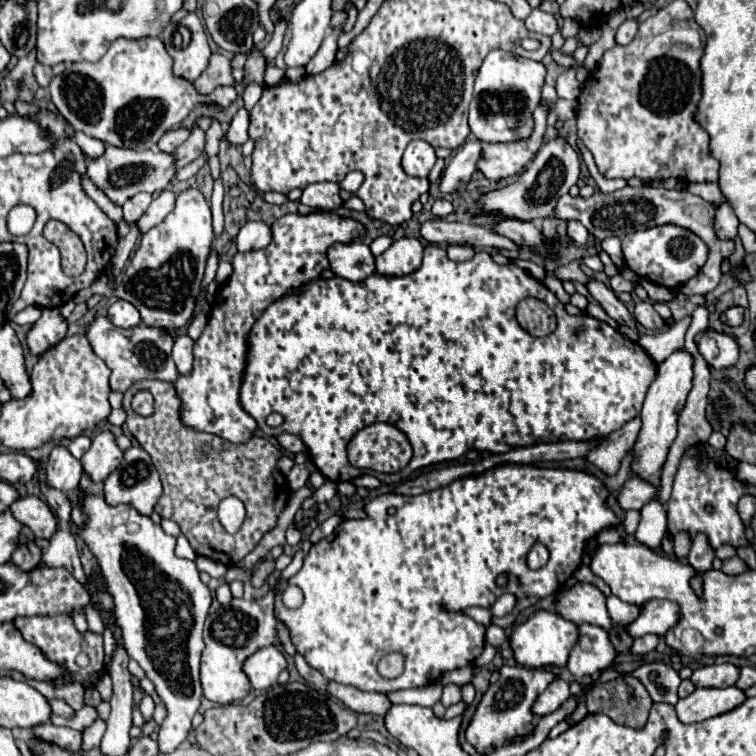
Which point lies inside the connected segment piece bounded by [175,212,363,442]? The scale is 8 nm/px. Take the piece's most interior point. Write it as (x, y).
(209, 397)

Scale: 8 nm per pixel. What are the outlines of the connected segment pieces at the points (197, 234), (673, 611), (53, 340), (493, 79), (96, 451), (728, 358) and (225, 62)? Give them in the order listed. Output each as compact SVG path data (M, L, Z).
M185 190L177 196L173 212L161 224L141 236L139 248L133 254L131 266L115 288L115 296L131 302L145 326L177 330L191 322L197 296L201 292L205 262L213 244L211 210L199 190Z
M649 600L641 604L637 620L633 620L625 630L631 638L645 634L663 636L673 624L677 624L677 604L671 600Z
M45 308L43 316L25 334L27 352L31 356L45 354L49 348L57 346L67 336L67 330L69 330L69 324L61 316L59 308Z
M493 50L479 68L475 78L473 100L469 106L469 128L481 142L517 142L533 134L533 112L541 100L545 66L535 60L513 56L511 52Z
M107 430L93 438L91 448L83 454L83 470L93 478L93 482L103 482L123 460L123 450L117 446L115 436Z
M703 332L699 340L699 352L713 370L725 370L737 364L739 344L729 334Z
M213 54L205 72L197 80L193 80L193 86L199 94L211 94L219 86L233 86L233 84L235 78L231 74L229 58L225 58L223 54Z

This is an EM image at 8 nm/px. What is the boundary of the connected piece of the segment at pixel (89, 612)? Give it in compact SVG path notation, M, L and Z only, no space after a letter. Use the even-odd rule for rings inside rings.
M89 604L89 608L85 610L85 616L87 616L87 624L89 624L89 630L93 634L103 634L105 632L105 626L103 626L103 620L101 616L95 612L95 608Z

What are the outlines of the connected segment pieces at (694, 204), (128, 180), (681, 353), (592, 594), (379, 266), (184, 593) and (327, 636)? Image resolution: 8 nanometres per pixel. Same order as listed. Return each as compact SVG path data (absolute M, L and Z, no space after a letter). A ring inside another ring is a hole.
M625 186L623 190L617 190L613 194L593 194L591 198L583 200L581 196L571 198L561 196L559 204L557 204L557 218L563 220L579 220L583 222L583 226L597 238L597 240L605 240L609 236L619 236L623 238L629 232L637 232L637 230L647 230L653 226L661 226L661 224L675 224L681 228L691 230L693 234L697 234L711 250L711 256L707 258L707 262L703 264L703 268L697 272L697 276L689 278L685 284L679 286L679 292L683 292L685 296L693 296L693 294L707 294L711 292L719 280L721 280L721 260L727 258L733 252L733 242L731 240L717 240L715 232L713 232L713 218L715 218L715 210L709 202L705 202L699 196L689 194L687 190L667 190L667 188L631 188Z
M107 146L105 156L97 160L87 160L85 166L87 166L87 176L93 180L93 184L101 192L105 192L107 198L117 206L123 206L131 196L139 192L153 194L165 190L175 174L175 164L171 154L151 152L151 150L133 152L129 148L113 148L113 146Z
M685 348L675 350L663 364L659 364L657 378L651 384L647 398L643 402L643 410L641 410L643 428L635 442L635 462L633 462L633 472L649 482L659 484L661 468L663 468L663 464L667 460L667 452L677 436L679 412L687 400L687 394L691 392L691 382L693 382L693 356Z
M579 582L573 588L557 592L555 612L575 624L589 622L605 630L613 628L613 622L605 606L605 596L593 584Z
M401 238L375 258L375 272L381 276L407 276L421 266L421 258L421 242L417 238Z
M77 492L71 494L73 522L79 528L81 538L97 556L101 572L105 576L107 588L115 602L117 624L123 630L123 640L129 656L145 670L145 676L155 684L163 706L167 708L167 718L159 730L159 750L173 752L181 746L191 730L191 718L201 704L201 682L199 682L199 658L205 648L203 644L203 622L211 606L209 588L199 580L199 570L193 560L175 556L175 538L165 534L159 524L153 524L149 516L141 516L129 506L109 506L99 496L85 496L85 512L77 508Z
M499 464L491 470L485 470L485 472L479 472L479 474L471 474L471 476L465 476L465 478L457 478L453 480L451 484L447 486L441 486L437 490L431 490L431 492L423 492L419 496L399 496L399 494L383 494L383 496L377 496L375 500L367 502L363 506L365 512L369 512L367 518L361 518L361 520L343 520L335 532L327 538L323 538L321 542L313 544L309 554L305 556L305 562L303 562L303 568L295 574L295 586L299 586L305 594L305 600L303 604L297 608L297 610L289 610L287 606L283 606L281 602L281 596L277 594L277 600L275 600L275 618L283 620L291 632L291 640L297 648L299 654L305 656L307 664L313 666L315 670L319 670L327 680L335 680L335 682L341 682L341 684L351 684L359 690L367 690L367 692L393 692L393 690L401 690L401 688L419 688L419 686L429 686L429 684L435 684L443 672L449 672L449 670L455 670L455 668L463 668L463 666L469 666L475 662L475 658L483 652L483 644L485 644L485 626L477 624L475 620L471 620L469 616L465 616L463 608L469 608L469 606L481 606L481 608L489 608L495 604L495 600L503 594L503 592L511 592L517 596L517 606L511 614L503 616L503 618L491 618L491 624L495 626L501 626L501 628L509 628L517 614L529 606L533 606L537 600L557 592L569 578L571 574L579 568L581 564L581 558L583 558L583 552L585 552L585 546L587 542L597 536L601 530L605 528L615 528L619 524L619 518L615 516L615 512L603 504L605 500L609 498L609 490L601 484L601 480L589 472L583 472L583 470L571 470L571 468L539 468L539 466L533 466L533 464ZM389 508L397 508L397 514L389 514L387 510ZM535 542L541 542L547 546L547 550L551 552L551 558L549 562L545 564L545 568L539 568L539 570L529 570L527 568L527 554L531 550L531 546ZM499 574L509 574L509 584L507 588L499 588L495 584L495 578ZM389 652L399 652L405 656L405 672L397 678L383 678L379 676L377 672L377 662L381 660L381 656L389 654Z

